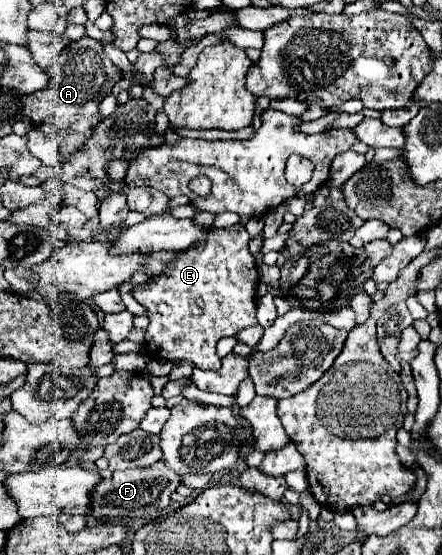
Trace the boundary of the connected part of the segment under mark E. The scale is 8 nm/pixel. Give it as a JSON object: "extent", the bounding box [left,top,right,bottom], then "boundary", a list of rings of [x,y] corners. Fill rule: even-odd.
{"extent":[133,223,259,369],"boundary":[[[241,223],[227,229],[213,229],[199,243],[191,245],[185,251],[179,251],[161,275],[151,277],[147,283],[133,289],[133,297],[147,309],[149,327],[145,329],[145,345],[153,359],[187,359],[199,369],[221,369],[221,359],[215,353],[217,341],[221,337],[235,335],[245,327],[257,325],[255,295],[259,273],[255,267],[255,259],[249,253],[249,239],[251,237]]]}

